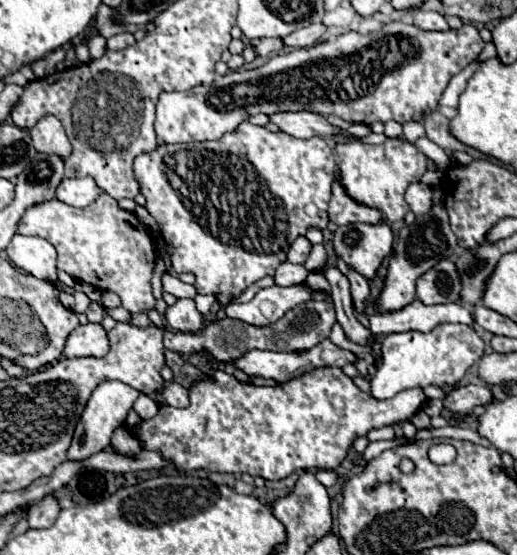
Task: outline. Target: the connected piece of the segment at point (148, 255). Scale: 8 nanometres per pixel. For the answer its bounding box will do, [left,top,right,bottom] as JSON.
[17,193,155,313]

